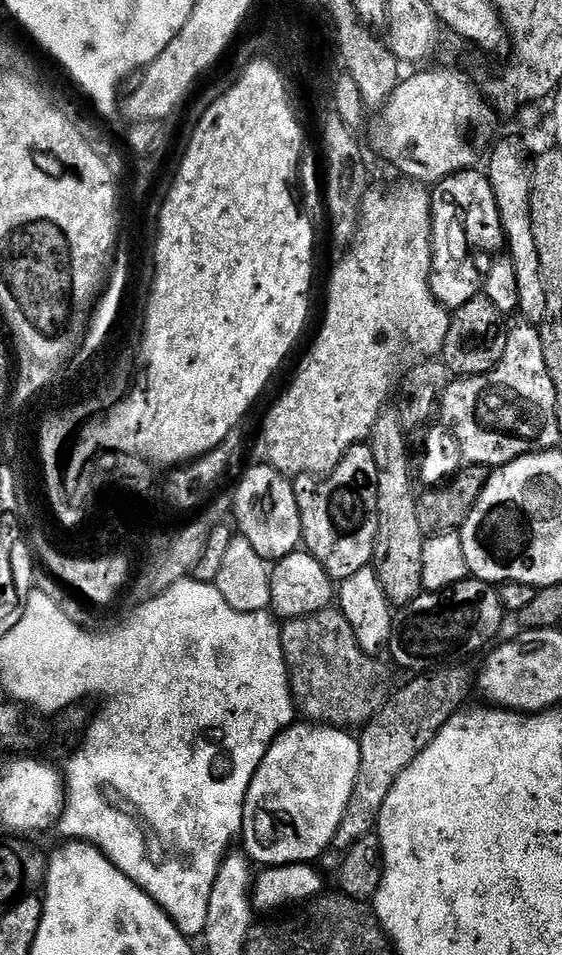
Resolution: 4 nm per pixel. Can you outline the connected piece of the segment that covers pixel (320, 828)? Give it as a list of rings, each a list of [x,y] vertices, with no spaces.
[[[293,723],[266,750],[266,758],[262,758],[244,799],[243,851],[249,861],[260,866],[316,862],[328,847],[333,847],[342,814],[346,814],[350,794],[354,794],[354,782],[360,769],[359,739],[343,732],[348,730],[340,726],[307,728],[300,723]]]

